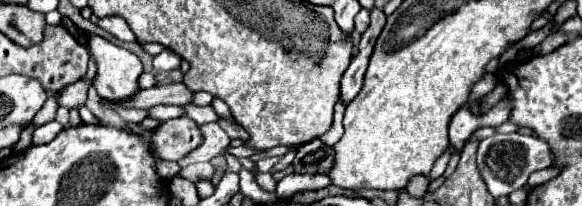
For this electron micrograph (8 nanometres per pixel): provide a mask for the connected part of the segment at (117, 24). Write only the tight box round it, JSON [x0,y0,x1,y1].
[99,16,137,42]

